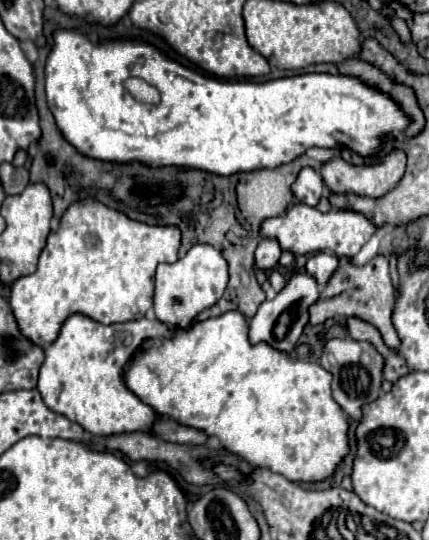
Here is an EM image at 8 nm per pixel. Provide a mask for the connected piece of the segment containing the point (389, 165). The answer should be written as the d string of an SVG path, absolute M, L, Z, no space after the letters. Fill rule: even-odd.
M400 150L388 152L384 156L384 160L378 164L352 166L348 162L344 162L342 158L334 158L334 160L326 162L320 170L324 184L328 186L328 190L332 194L356 194L356 196L368 196L368 198L382 198L384 194L388 194L402 180L404 172L406 172L406 156Z

